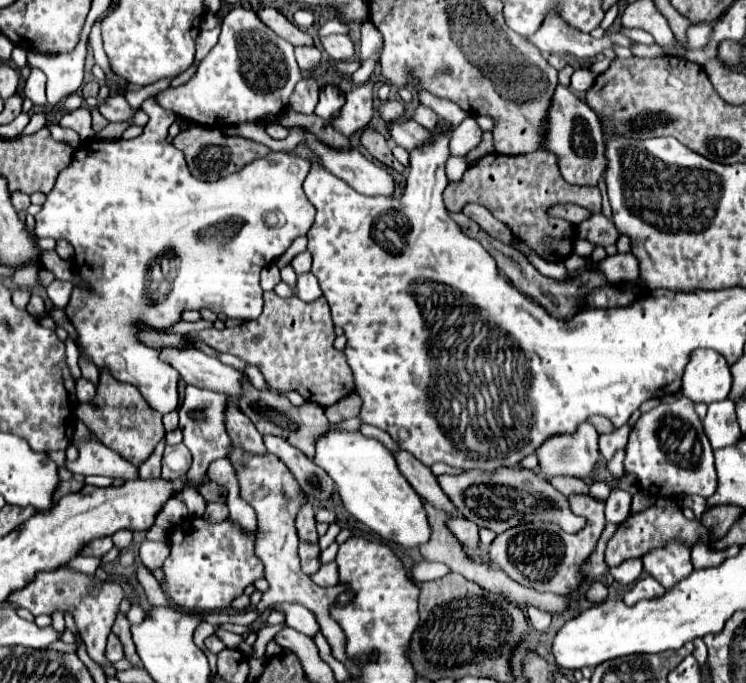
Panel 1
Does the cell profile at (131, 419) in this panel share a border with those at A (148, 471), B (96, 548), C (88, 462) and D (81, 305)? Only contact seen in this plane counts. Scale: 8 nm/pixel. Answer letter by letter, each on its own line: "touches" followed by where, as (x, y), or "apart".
A: touches (151, 452)
B: apart
C: touches (115, 451)
D: touches (135, 387)

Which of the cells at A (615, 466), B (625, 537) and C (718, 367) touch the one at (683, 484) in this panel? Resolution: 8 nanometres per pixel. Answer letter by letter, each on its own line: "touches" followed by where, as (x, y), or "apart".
A: touches (623, 460)
B: touches (667, 496)
C: touches (687, 397)

